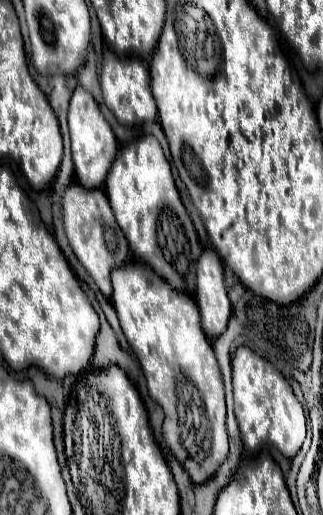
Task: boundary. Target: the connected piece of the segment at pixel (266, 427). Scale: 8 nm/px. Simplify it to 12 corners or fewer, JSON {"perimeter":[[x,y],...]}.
{"perimeter":[[249,347],[231,367],[244,449],[295,457],[305,413],[289,381]]}

